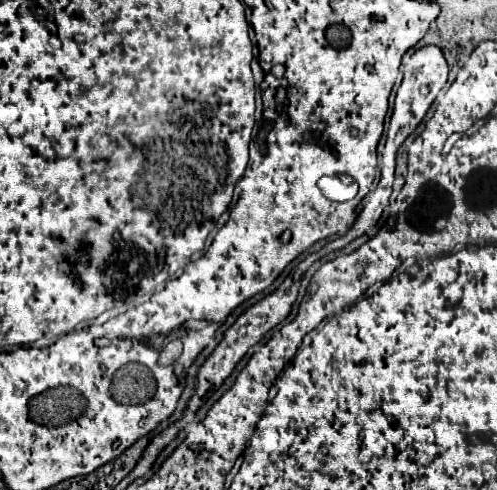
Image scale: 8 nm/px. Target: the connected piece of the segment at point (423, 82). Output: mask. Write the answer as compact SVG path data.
M423 46L409 56L409 60L405 64L403 82L401 82L401 86L397 90L397 96L395 96L395 110L393 110L393 116L391 116L391 122L389 122L389 134L387 134L387 144L385 144L385 152L383 152L385 162L383 162L381 172L395 172L395 152L397 152L397 148L403 144L403 140L425 118L429 106L433 104L439 90L447 82L447 72L449 72L449 66L447 66L441 50L437 46Z

